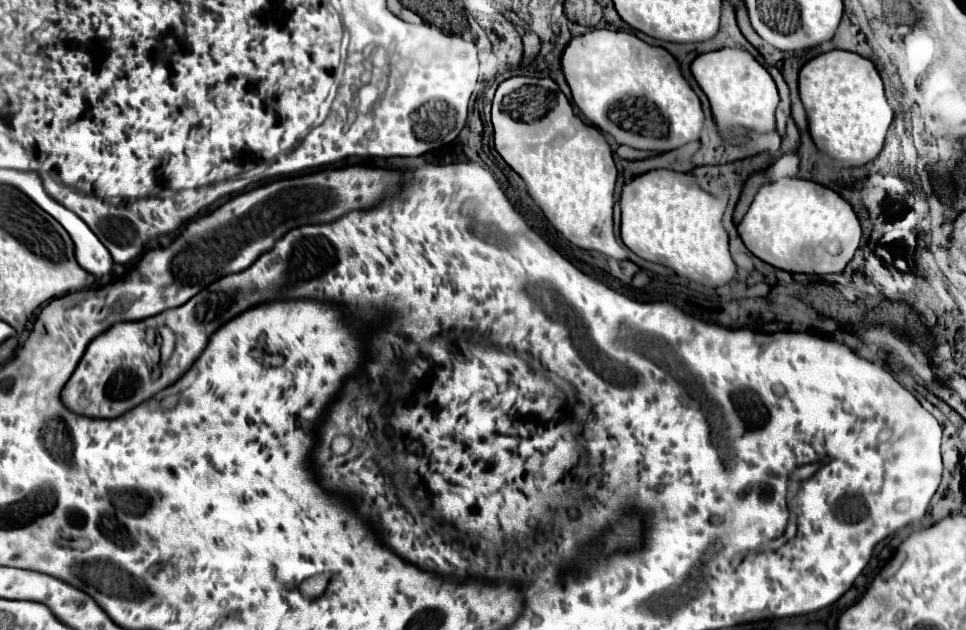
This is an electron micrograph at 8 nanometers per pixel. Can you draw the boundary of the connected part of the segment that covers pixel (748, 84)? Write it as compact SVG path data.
M720 49L698 55L692 61L692 75L700 89L706 93L712 113L718 119L718 125L726 129L728 125L740 125L756 133L776 131L774 111L780 103L778 89L770 73L744 49Z

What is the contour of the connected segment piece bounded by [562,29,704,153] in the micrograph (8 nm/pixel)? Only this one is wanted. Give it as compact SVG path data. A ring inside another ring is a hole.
M594 29L568 43L562 55L562 69L572 89L572 101L576 103L576 107L582 111L586 119L592 121L592 125L612 135L618 145L666 153L700 139L704 127L704 111L700 99L682 77L676 59L666 49L652 47L632 33ZM626 97L648 99L660 111L660 115L668 125L666 139L652 139L628 133L610 121L608 117L610 107Z

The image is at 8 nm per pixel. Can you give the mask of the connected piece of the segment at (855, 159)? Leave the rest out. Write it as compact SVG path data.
M840 49L810 59L800 69L800 99L808 115L810 135L820 153L846 167L862 167L880 155L894 111L870 59Z

